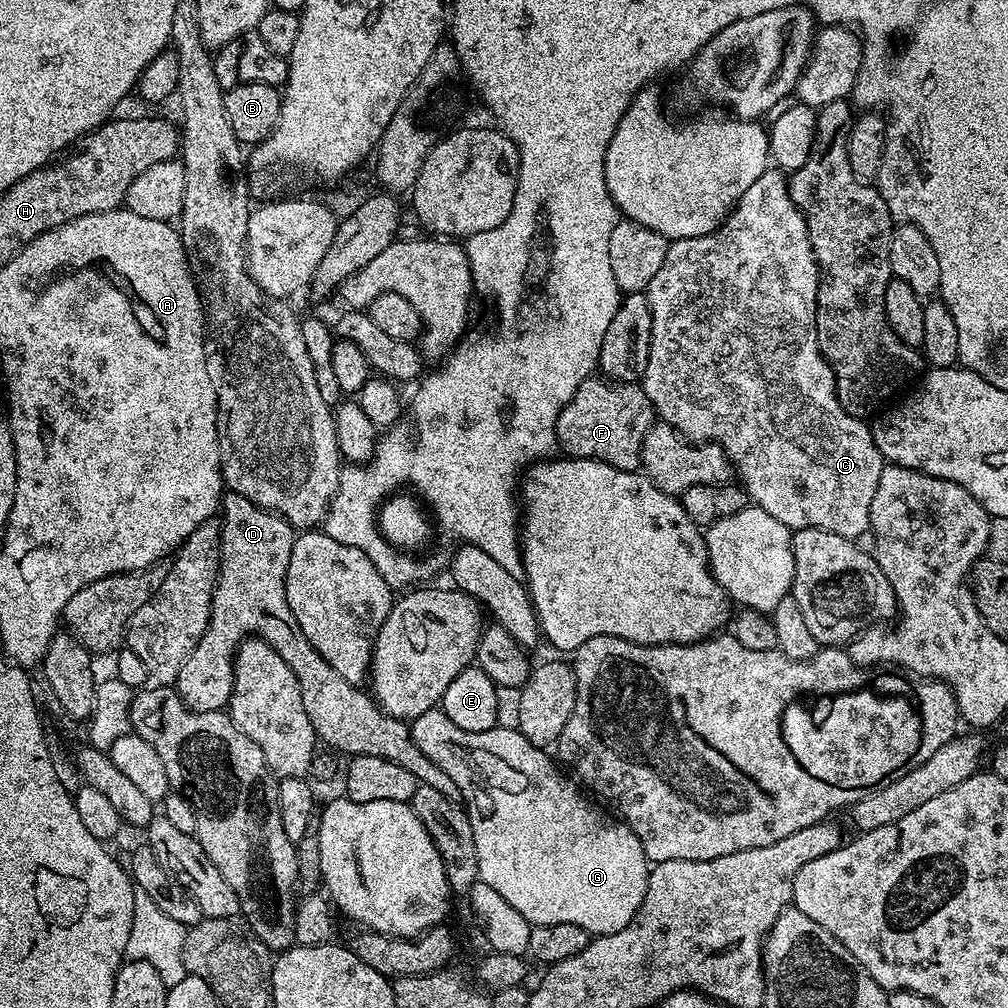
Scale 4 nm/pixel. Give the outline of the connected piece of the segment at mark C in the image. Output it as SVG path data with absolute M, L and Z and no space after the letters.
M780 170L763 172L742 194L742 198L728 219L715 232L690 238L674 240L668 245L668 253L658 266L658 274L649 282L646 295L652 311L652 333L650 334L650 354L642 377L642 387L646 398L650 398L652 411L663 423L675 428L689 442L711 442L717 444L728 455L735 475L740 476L747 499L755 507L766 510L770 518L778 518L789 530L797 528L821 528L839 536L855 538L870 528L870 502L874 502L874 490L878 490L878 478L885 466L885 458L872 437L872 428L861 417L852 416L836 397L836 376L832 365L820 353L820 343L816 333L816 299L820 285L820 265L812 252L808 237L808 221L803 212L792 200L789 181Z

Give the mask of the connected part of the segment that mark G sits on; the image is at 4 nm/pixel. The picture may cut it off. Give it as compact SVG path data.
M439 707L426 710L426 714L411 721L410 727L414 746L454 778L474 834L479 879L493 887L532 926L570 922L597 937L622 930L634 918L642 906L650 871L642 842L627 824L611 815L603 816L583 796L585 793L559 772L557 761L548 757L541 745L530 743L512 726L481 732L461 730Z

